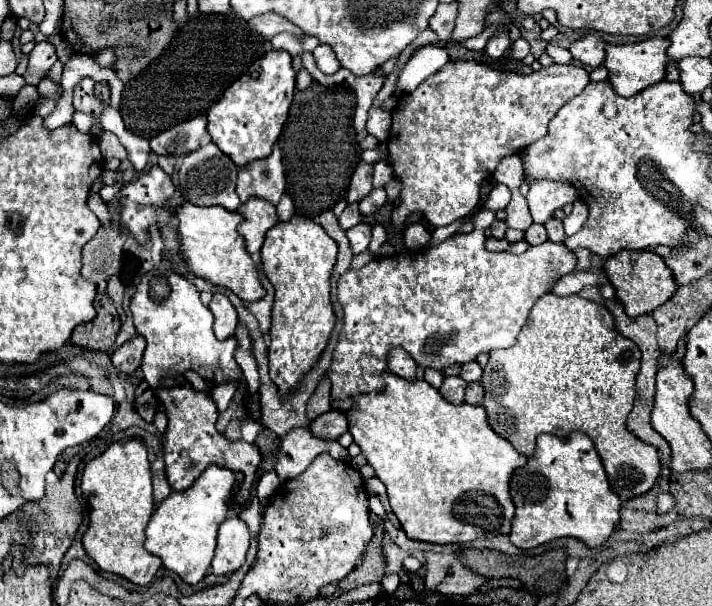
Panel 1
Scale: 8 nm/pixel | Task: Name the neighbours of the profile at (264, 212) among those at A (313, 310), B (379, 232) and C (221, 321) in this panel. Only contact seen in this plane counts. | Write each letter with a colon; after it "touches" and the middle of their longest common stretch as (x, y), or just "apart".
A: touches (265, 235)
B: apart
C: apart

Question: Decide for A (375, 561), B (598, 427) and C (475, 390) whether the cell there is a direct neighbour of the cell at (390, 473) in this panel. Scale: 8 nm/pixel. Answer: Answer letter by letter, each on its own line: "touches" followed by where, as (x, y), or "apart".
A: apart
B: touches (501, 435)
C: touches (473, 404)

